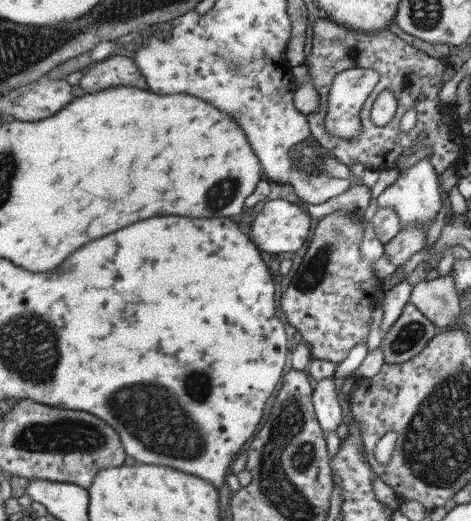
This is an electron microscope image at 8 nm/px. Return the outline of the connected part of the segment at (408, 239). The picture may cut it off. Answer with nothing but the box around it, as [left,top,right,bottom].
[383,223,426,266]

